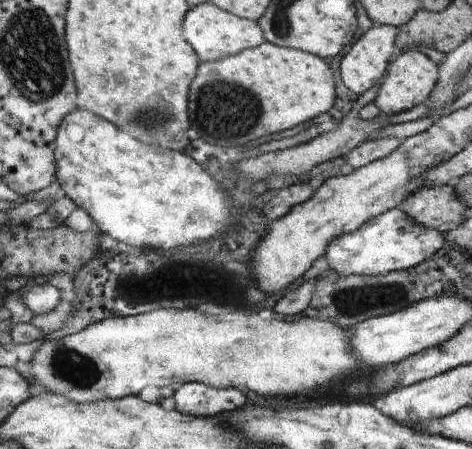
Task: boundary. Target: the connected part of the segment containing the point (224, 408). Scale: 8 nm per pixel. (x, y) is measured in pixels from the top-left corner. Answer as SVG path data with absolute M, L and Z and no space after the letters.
M190 381L174 391L175 409L196 418L216 417L236 412L246 403L244 391L237 388L214 388Z

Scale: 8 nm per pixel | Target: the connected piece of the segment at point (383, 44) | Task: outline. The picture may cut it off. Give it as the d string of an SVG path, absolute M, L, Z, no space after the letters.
M374 25L367 30L340 62L339 70L344 86L347 86L354 94L361 95L380 84L392 53L397 51L396 38L399 32L400 29L392 25Z

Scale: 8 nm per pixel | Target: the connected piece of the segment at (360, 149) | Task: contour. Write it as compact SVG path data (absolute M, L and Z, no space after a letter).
M396 136L361 142L360 146L352 148L348 154L341 157L344 158L344 162L348 162L354 168L366 166L369 162L386 158L388 154L392 154L400 146L400 142L402 139Z

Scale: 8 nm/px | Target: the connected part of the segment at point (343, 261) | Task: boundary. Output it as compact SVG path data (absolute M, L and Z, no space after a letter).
M398 207L390 209L377 220L368 221L352 234L340 234L330 241L325 258L333 272L340 276L380 275L418 266L444 248L443 234L434 228L424 228L406 216Z

